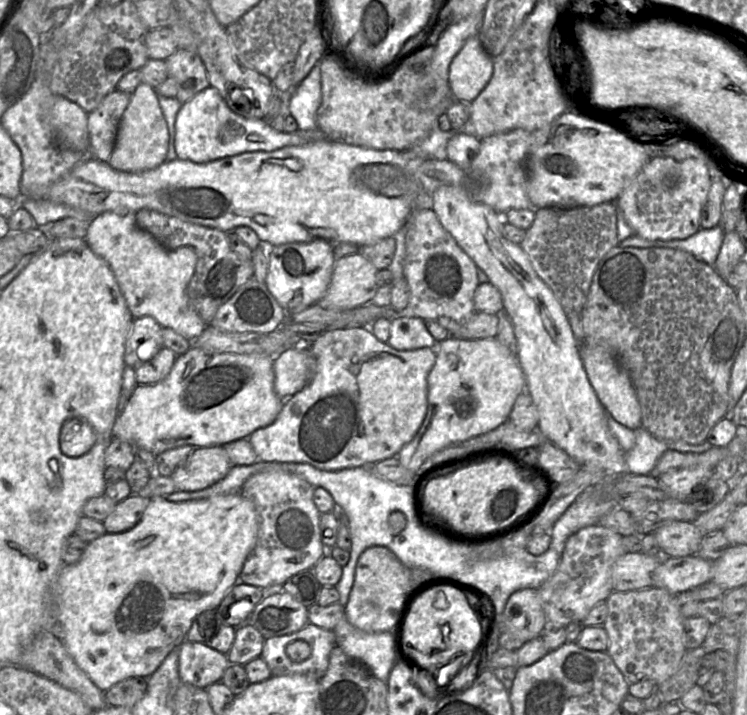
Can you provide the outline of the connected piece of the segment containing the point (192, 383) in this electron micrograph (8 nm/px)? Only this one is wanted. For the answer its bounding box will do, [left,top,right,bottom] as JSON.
[113,345,284,455]

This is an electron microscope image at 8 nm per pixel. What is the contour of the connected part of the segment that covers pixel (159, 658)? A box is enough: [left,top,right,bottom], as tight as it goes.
[51,492,258,692]

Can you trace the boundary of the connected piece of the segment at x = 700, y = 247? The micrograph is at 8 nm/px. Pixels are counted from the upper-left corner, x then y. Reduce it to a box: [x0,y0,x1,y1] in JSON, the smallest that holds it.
[620,225,724,265]

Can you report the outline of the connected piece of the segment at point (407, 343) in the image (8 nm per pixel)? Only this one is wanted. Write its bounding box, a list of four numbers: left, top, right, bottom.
[387,317,438,351]

